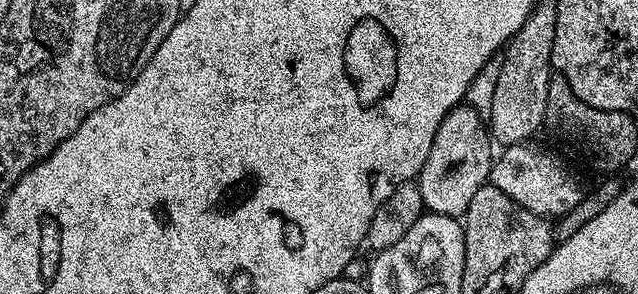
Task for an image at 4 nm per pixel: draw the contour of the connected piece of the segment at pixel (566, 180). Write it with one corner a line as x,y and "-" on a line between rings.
524,143
522,145
508,145
502,150
503,154
494,158
491,167
490,184
496,185
505,195
509,195
511,201
516,201
521,207
533,211
537,215
548,219
558,219
563,214
568,213
571,208
576,207
582,200
585,189
579,186
579,181
550,153
547,149
542,149
536,143

